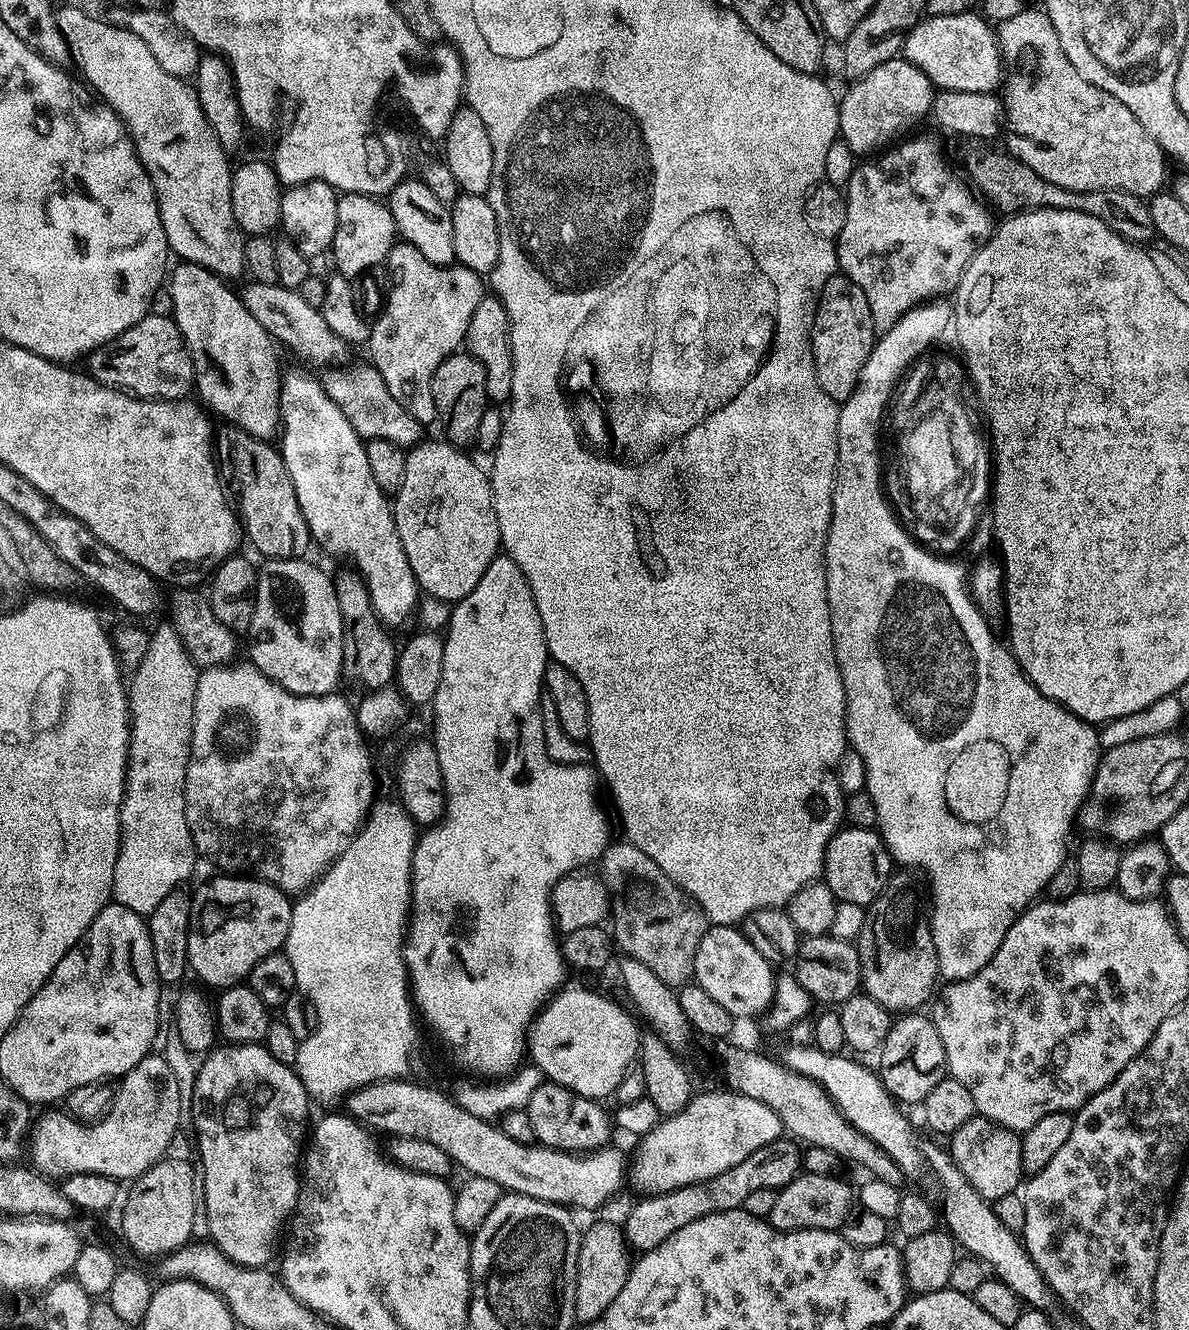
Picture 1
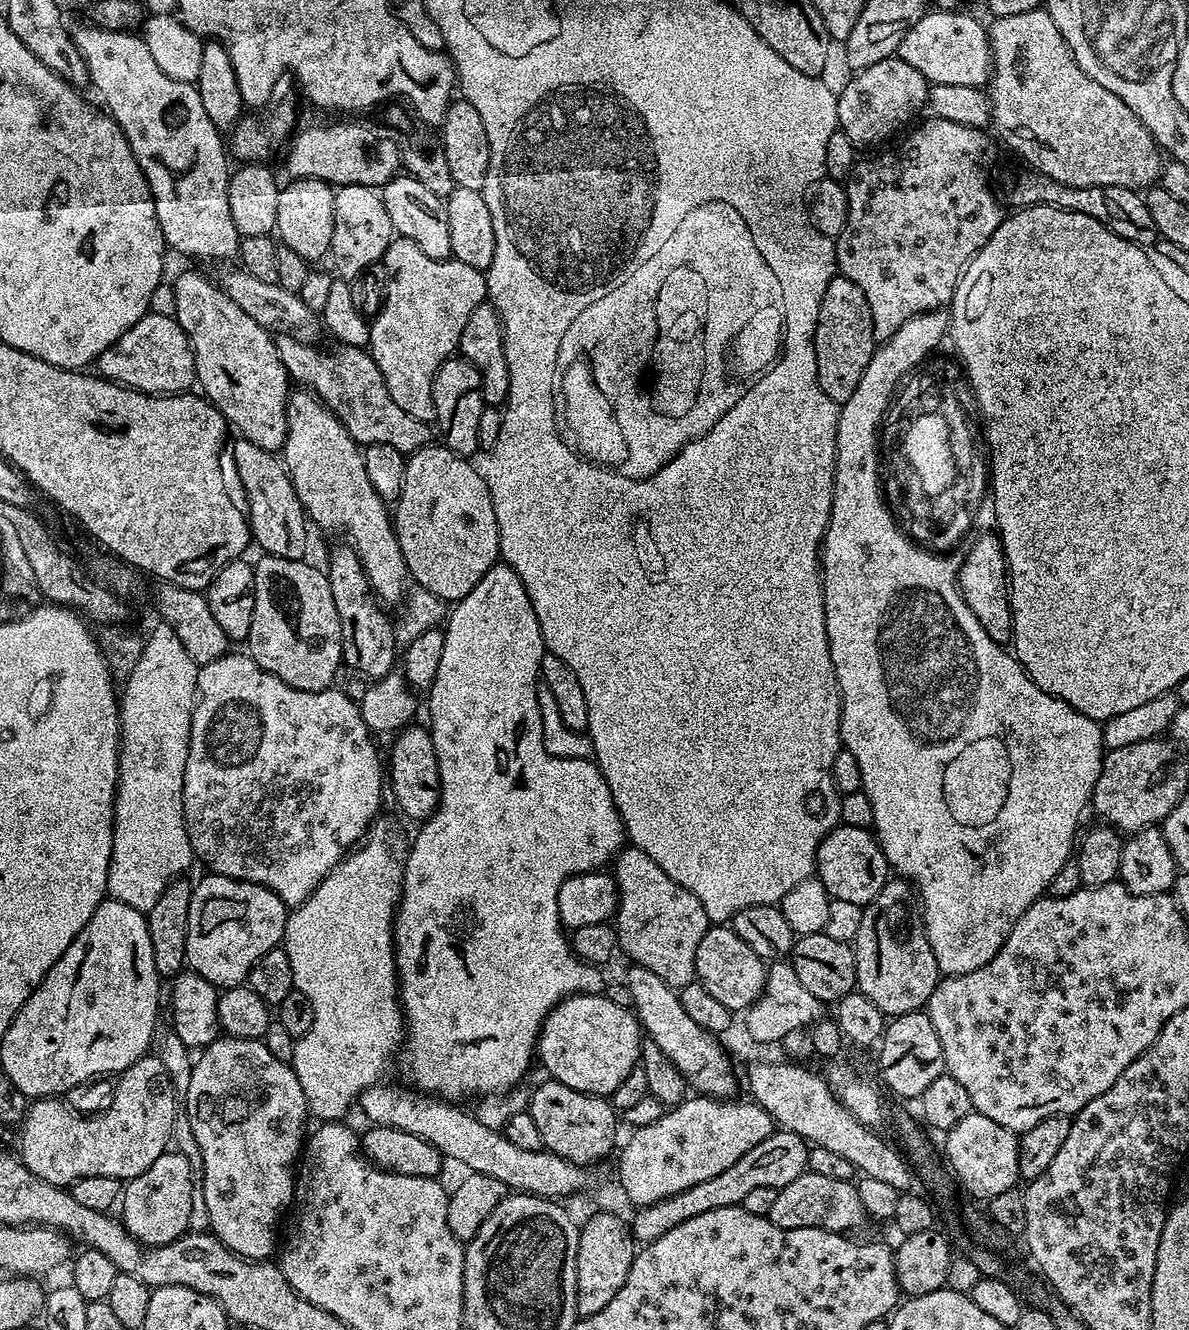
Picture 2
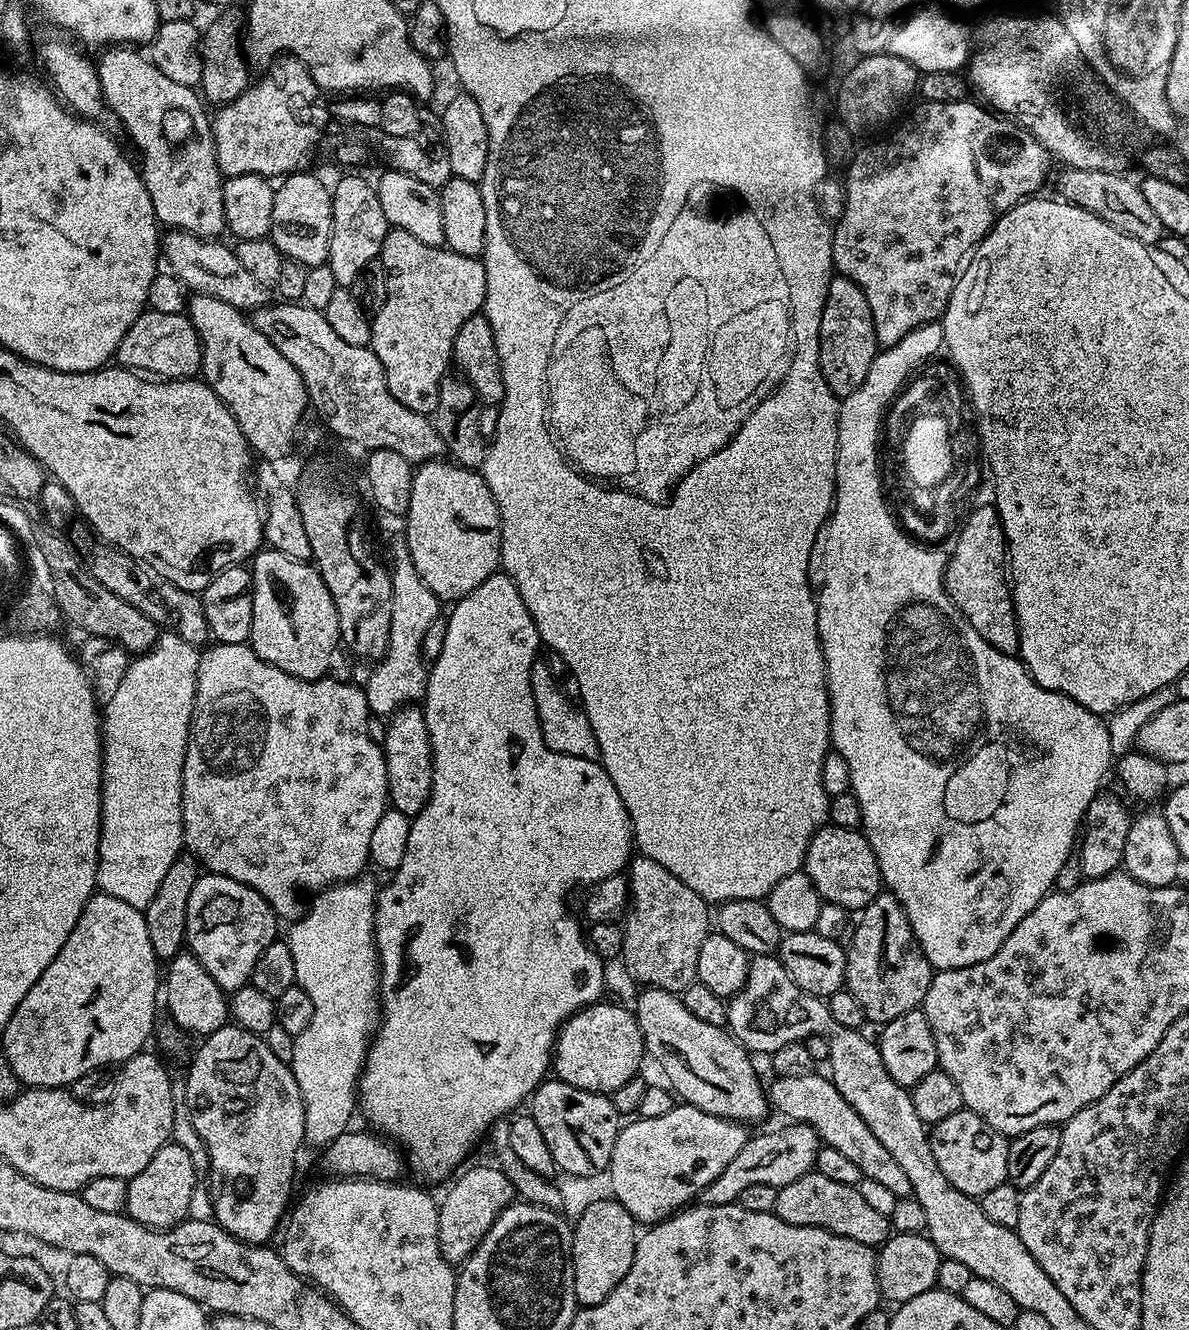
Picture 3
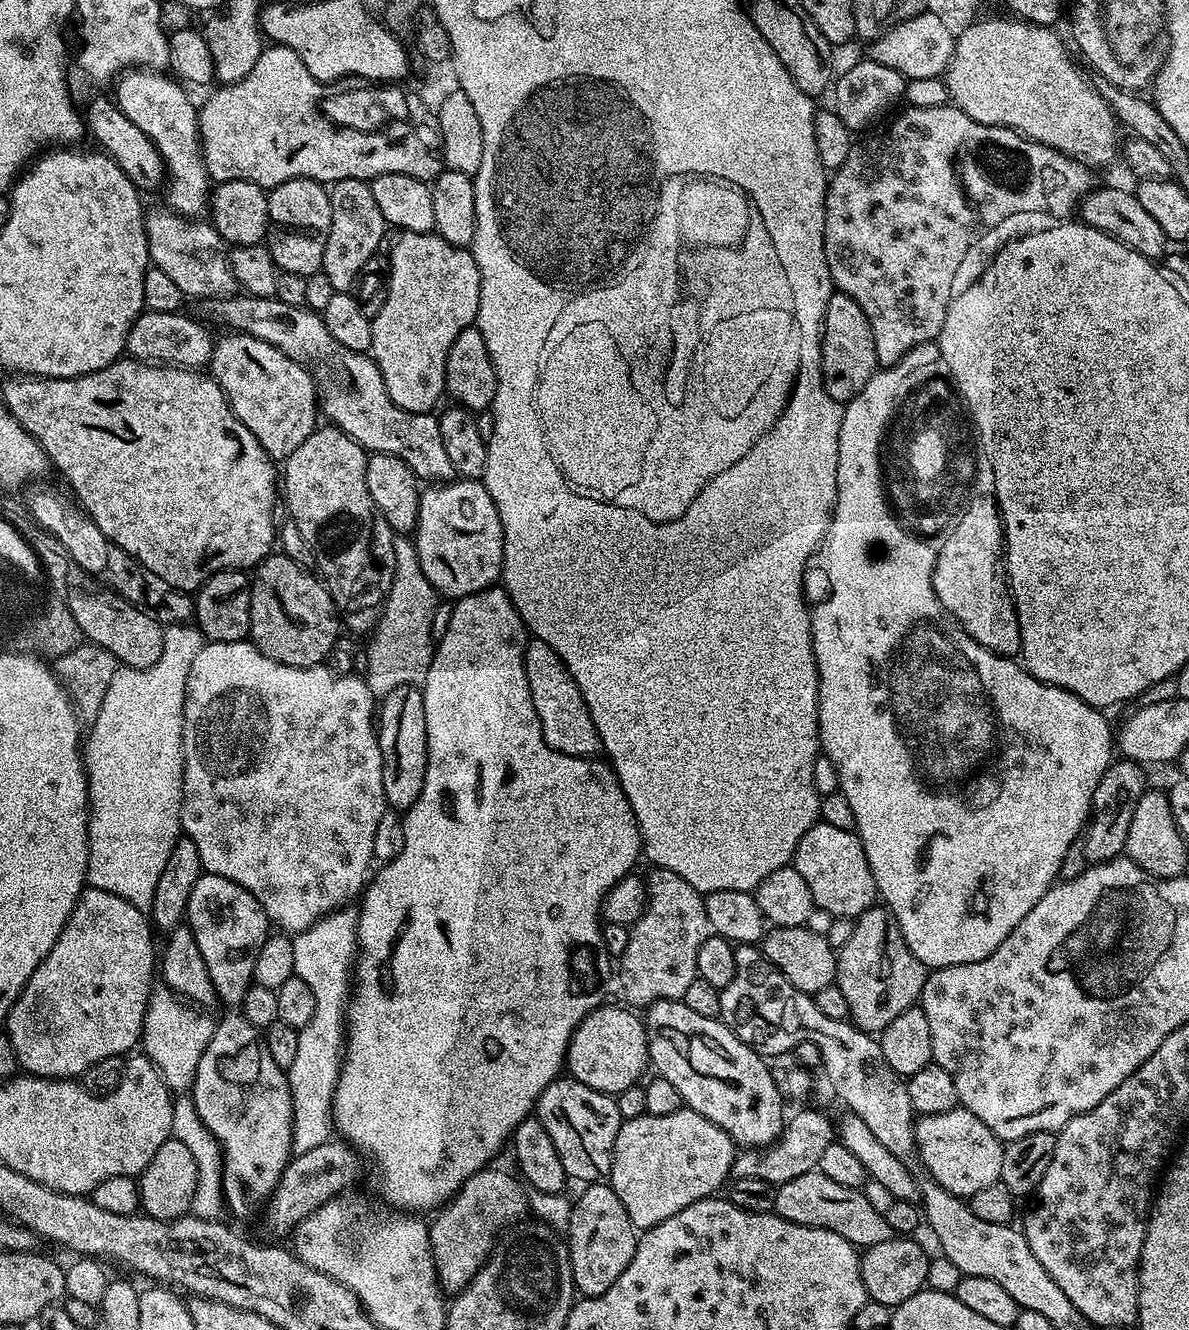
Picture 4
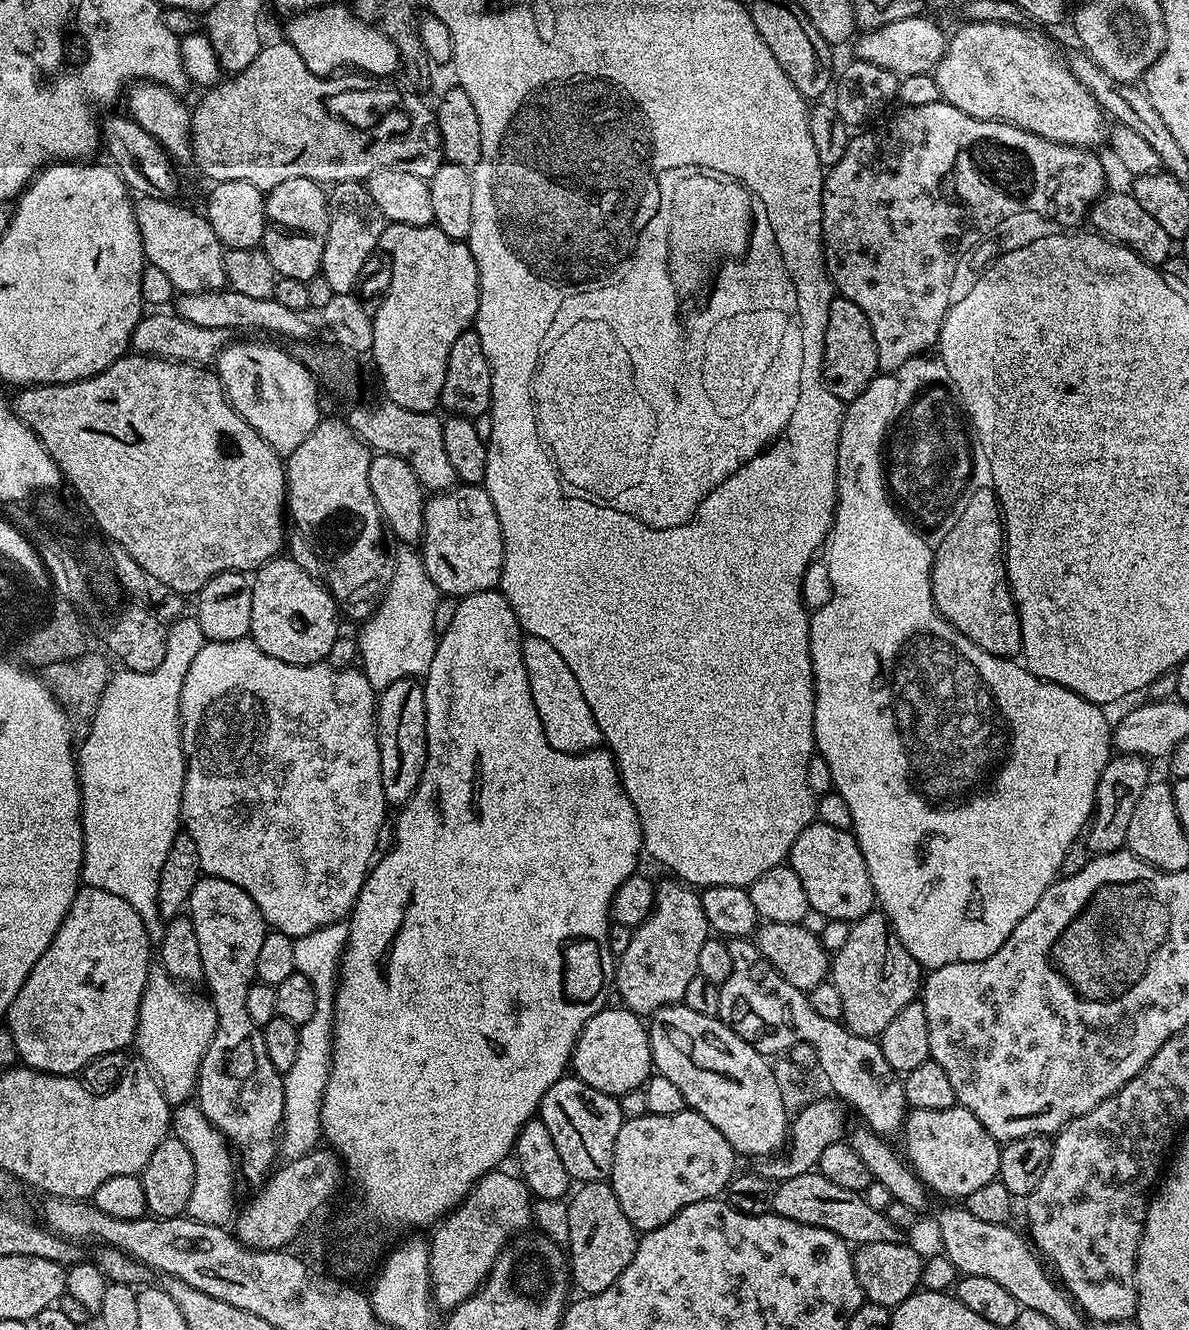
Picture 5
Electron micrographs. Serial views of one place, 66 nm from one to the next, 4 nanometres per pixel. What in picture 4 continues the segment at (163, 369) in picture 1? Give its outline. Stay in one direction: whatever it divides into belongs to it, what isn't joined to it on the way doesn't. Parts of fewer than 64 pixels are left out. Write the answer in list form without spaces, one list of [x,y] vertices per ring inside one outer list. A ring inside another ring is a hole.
[[[180,310],[170,313],[141,312],[128,335],[127,355],[133,360],[169,368],[198,370],[205,367],[212,358],[214,338],[202,323],[183,314]]]

